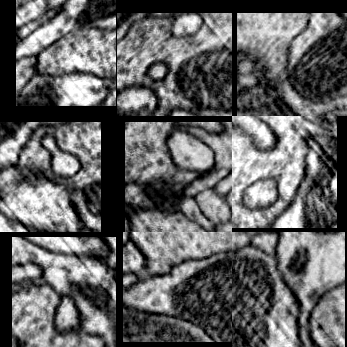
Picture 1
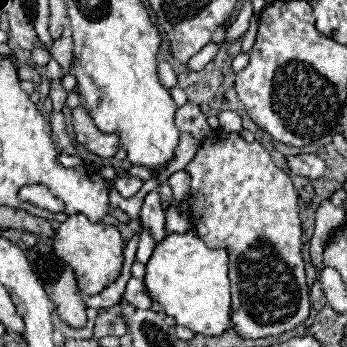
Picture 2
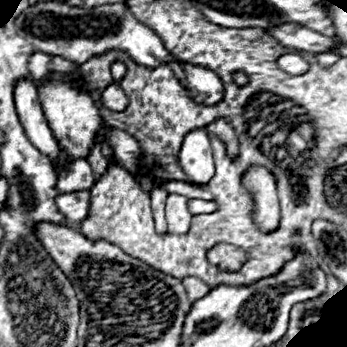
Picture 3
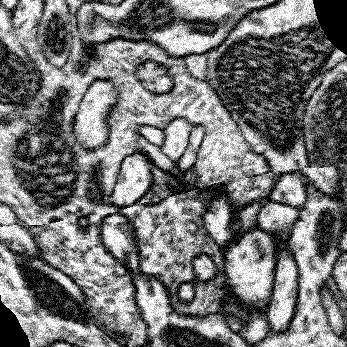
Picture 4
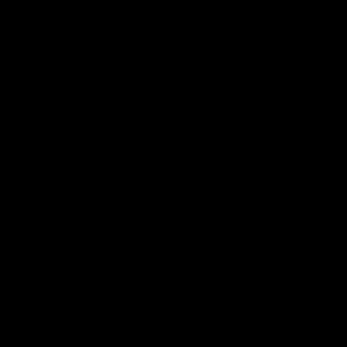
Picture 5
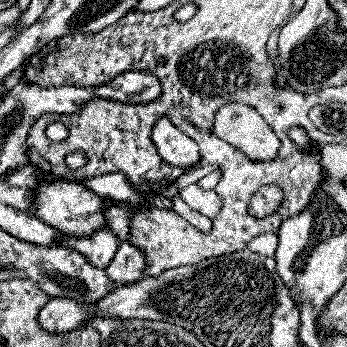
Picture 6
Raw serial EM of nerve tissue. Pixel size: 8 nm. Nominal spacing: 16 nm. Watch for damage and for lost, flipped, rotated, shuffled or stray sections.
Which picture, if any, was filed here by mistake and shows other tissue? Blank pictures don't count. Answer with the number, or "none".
2

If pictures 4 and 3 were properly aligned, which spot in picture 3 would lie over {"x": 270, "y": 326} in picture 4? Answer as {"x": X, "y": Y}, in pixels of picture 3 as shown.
{"x": 27, "y": 77}

